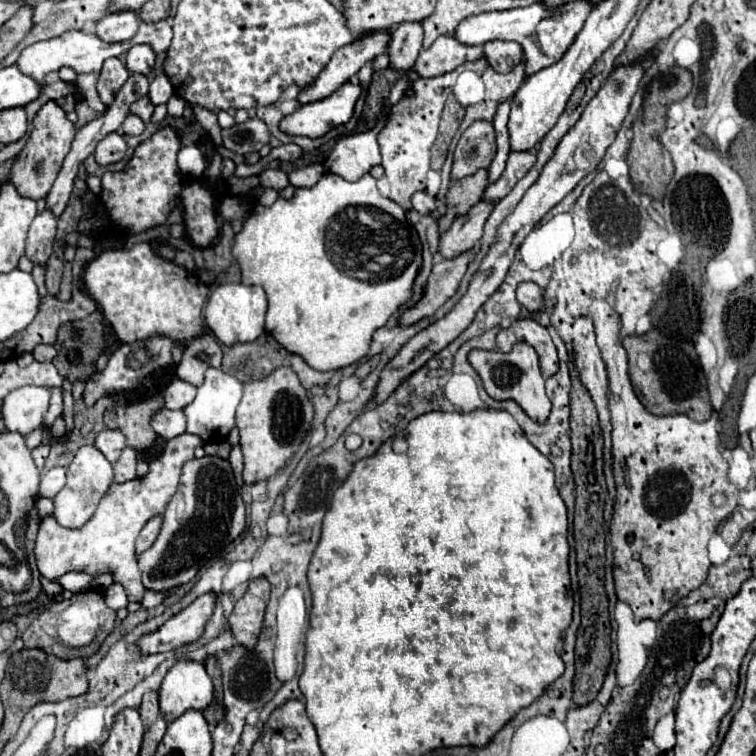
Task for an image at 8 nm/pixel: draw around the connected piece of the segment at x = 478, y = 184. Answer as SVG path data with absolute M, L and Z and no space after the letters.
M478 170L472 176L452 182L452 186L448 190L448 212L446 212L446 216L442 216L438 220L440 232L446 232L452 226L456 216L468 214L468 210L476 202L482 200L486 186L488 186L488 172L486 170Z

